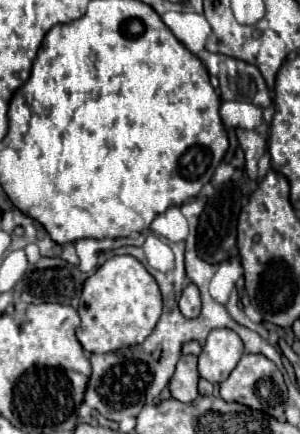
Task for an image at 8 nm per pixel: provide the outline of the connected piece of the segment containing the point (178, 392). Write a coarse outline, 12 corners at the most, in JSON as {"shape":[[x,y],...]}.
{"shape":[[183,355],[169,381],[171,395],[191,403],[199,391],[197,357]]}

